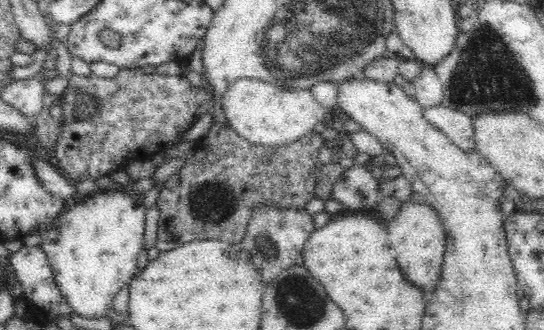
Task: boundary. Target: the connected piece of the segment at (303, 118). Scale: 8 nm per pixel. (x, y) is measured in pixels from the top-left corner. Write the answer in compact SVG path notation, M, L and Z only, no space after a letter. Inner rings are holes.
M258 79L237 80L224 94L221 104L226 124L252 144L252 148L279 147L294 142L313 132L314 126L322 123L328 111L309 89L282 89Z

